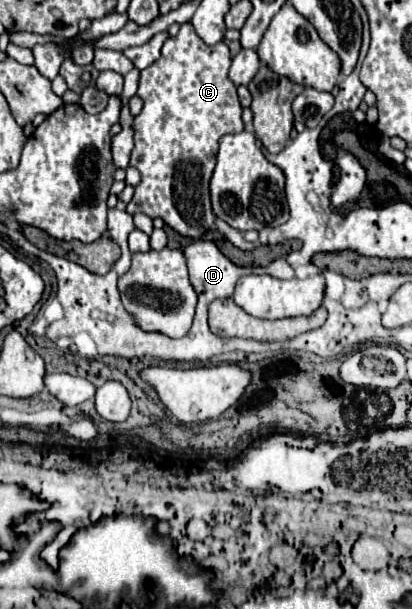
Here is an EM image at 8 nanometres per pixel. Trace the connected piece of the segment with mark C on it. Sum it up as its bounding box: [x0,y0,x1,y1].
[126,24,244,240]

